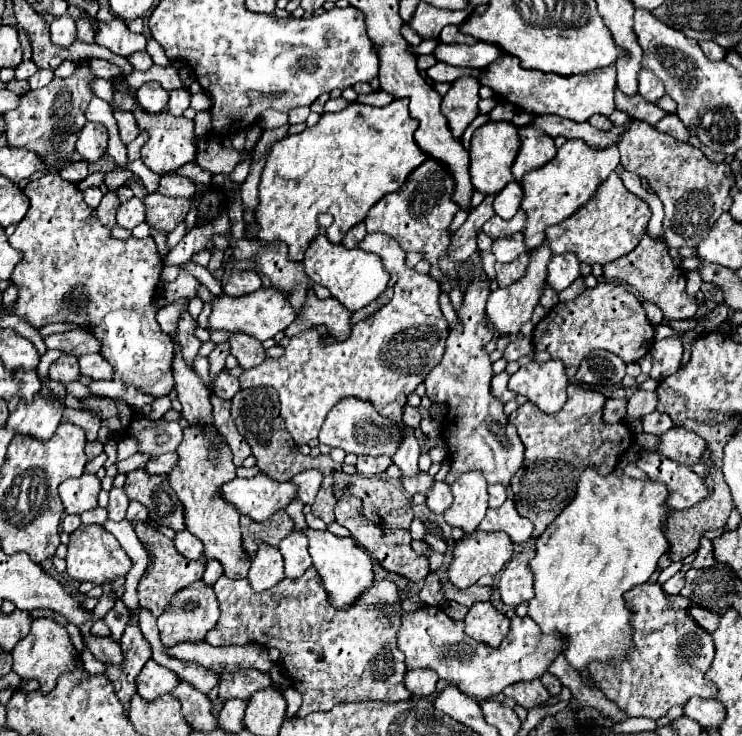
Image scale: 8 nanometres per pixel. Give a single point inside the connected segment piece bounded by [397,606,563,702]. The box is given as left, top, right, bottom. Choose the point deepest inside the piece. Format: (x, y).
(430, 639)

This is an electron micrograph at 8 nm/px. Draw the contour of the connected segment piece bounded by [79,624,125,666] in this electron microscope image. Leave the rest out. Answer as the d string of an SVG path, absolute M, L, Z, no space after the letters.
M92 624L79 626L79 630L81 630L83 638L85 638L85 644L89 646L91 654L93 654L97 660L101 660L103 664L107 664L107 666L123 666L123 664L125 664L125 656L123 656L123 652L121 652L119 642L115 642L111 636L109 636L109 638L107 638L107 636L105 636L105 638L93 636L93 634L89 632L91 626Z

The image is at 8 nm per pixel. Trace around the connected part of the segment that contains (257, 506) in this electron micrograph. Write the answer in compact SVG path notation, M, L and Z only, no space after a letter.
M267 474L253 478L235 478L219 488L219 496L237 508L241 514L249 514L255 522L267 520L273 512L285 508L295 498L297 488L291 482L271 480Z

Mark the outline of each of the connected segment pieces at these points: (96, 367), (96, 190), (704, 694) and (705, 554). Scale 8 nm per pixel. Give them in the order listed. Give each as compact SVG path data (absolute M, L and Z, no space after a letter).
M85 354L79 358L81 374L89 376L93 380L109 380L113 374L111 364L101 354Z
M93 186L93 188L87 188L87 190L83 192L83 196L85 196L85 202L87 202L91 208L97 208L99 202L101 202L101 198L103 198L103 192L101 192L99 186Z
M639 584L633 590L625 592L625 600L635 612L633 628L635 628L635 646L637 650L619 666L605 666L601 662L589 664L589 674L595 680L597 688L613 700L619 708L623 708L629 716L645 716L651 720L657 720L667 714L673 706L685 706L685 700L691 698L717 698L717 686L713 686L709 680L705 680L705 672L713 664L715 646L711 640L711 634L705 632L695 620L689 616L689 600L681 596L669 596L663 592L659 584Z
M701 538L701 544L697 548L697 556L693 560L693 568L709 568L715 564L715 558L713 558L713 546L711 546L711 540L707 538Z

